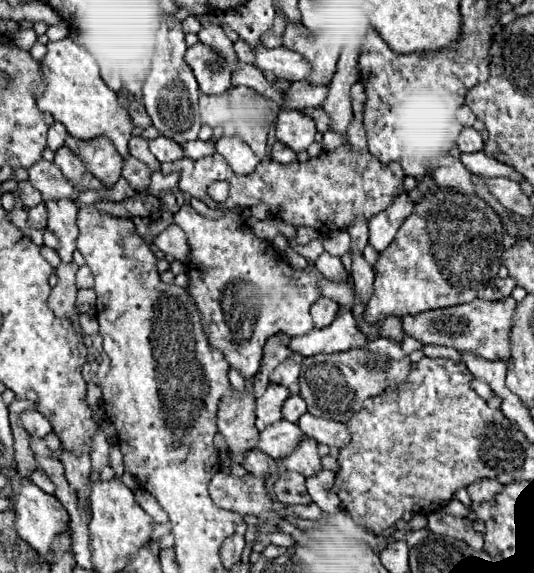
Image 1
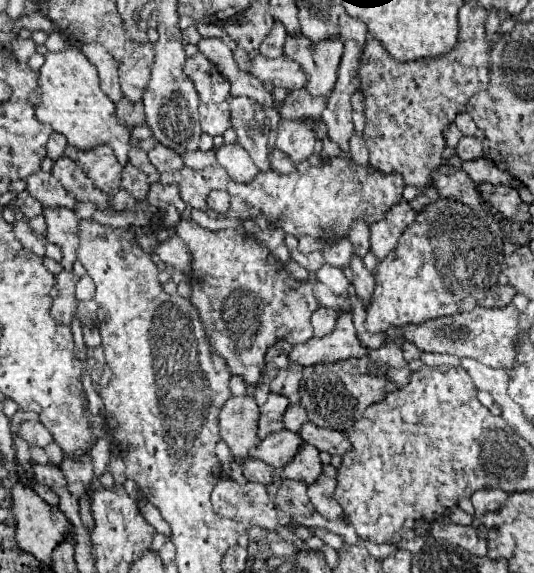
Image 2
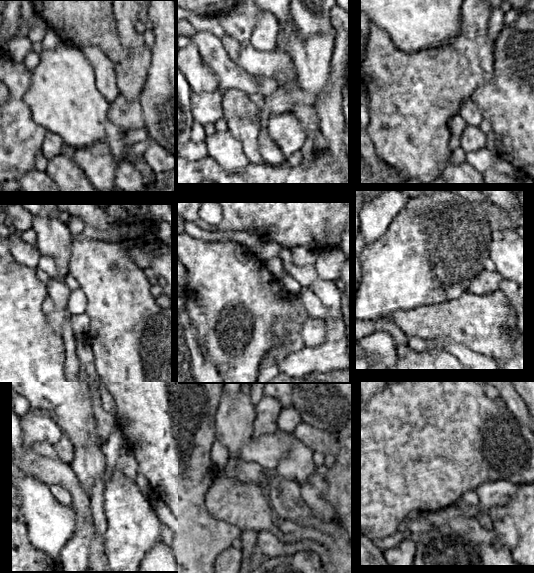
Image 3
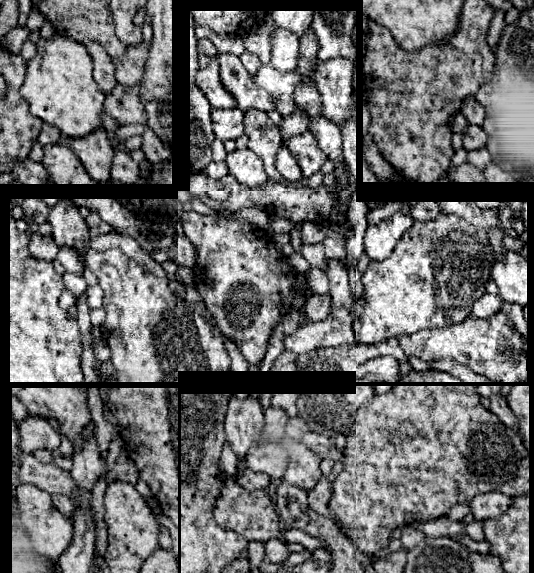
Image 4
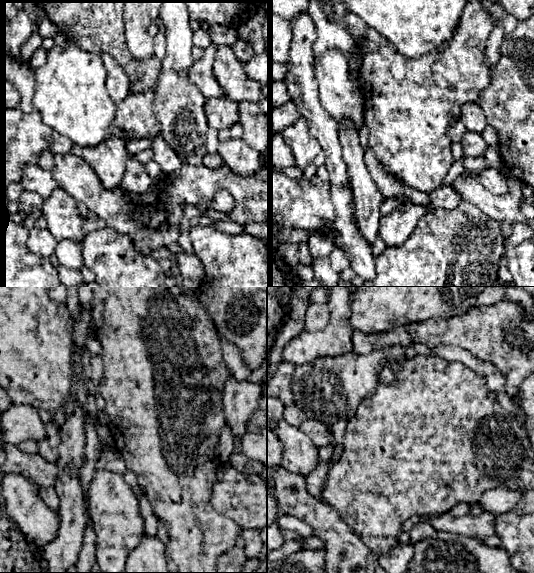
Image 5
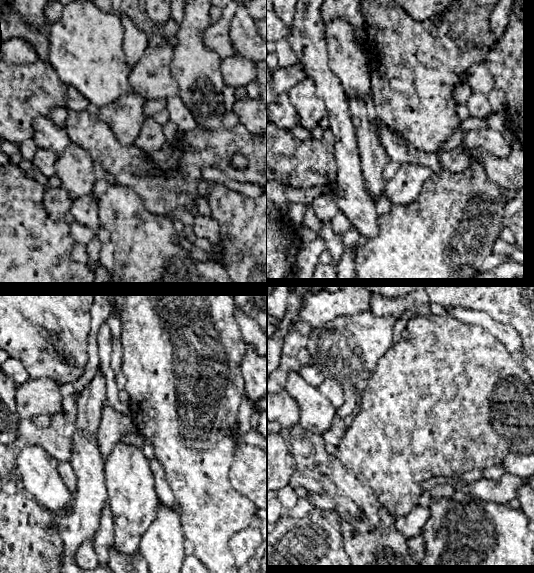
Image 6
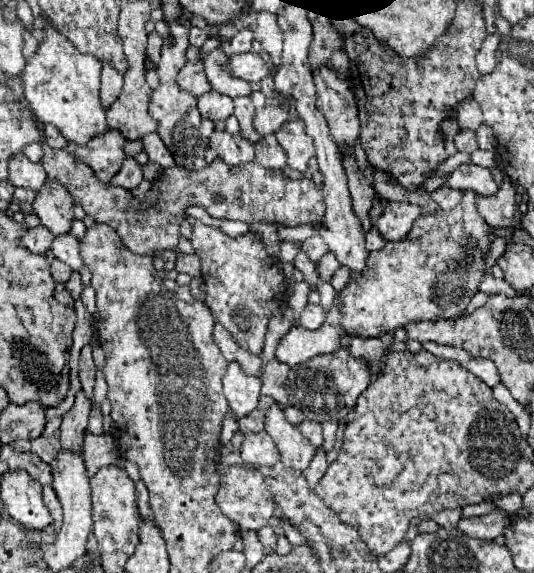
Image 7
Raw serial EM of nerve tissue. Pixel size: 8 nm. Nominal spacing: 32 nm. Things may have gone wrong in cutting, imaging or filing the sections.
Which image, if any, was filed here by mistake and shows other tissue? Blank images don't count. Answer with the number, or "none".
none

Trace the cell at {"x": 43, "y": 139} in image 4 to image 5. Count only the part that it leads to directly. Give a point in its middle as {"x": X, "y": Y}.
{"x": 61, "y": 145}

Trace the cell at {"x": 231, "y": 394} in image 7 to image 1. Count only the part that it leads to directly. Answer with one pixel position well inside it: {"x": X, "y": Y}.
{"x": 236, "y": 419}

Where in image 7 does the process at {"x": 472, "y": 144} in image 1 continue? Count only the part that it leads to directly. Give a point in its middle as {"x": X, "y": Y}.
{"x": 466, "y": 142}

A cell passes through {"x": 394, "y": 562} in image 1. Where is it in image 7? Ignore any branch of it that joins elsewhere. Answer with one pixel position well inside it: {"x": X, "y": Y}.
{"x": 391, "y": 562}

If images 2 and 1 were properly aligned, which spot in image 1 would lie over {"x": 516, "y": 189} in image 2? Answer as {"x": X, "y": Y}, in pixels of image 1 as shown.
{"x": 516, "y": 181}

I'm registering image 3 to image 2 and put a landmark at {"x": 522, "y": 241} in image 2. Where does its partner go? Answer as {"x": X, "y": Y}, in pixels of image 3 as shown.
{"x": 511, "y": 228}

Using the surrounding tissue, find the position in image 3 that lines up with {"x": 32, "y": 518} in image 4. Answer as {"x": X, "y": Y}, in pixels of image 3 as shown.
{"x": 32, "y": 510}

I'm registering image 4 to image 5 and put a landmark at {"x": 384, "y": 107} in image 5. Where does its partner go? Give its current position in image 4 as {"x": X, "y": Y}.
{"x": 385, "y": 99}

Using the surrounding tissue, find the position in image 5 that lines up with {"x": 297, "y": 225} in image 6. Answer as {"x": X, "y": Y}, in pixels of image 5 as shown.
{"x": 293, "y": 264}

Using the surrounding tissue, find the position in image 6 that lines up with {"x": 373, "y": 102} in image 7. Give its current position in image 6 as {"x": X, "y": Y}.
{"x": 386, "y": 63}

